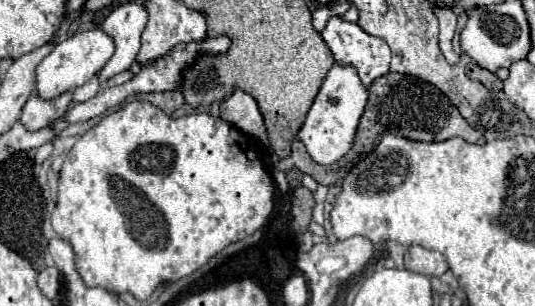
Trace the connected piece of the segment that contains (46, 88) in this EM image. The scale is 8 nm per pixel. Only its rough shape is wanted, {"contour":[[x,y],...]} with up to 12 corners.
{"contour":[[103,29],[75,33],[37,65],[53,99],[87,83],[115,53]]}

